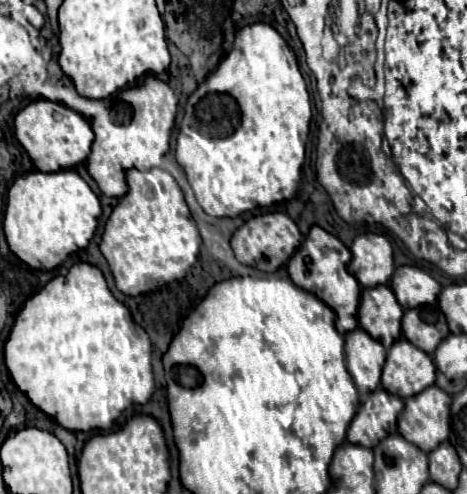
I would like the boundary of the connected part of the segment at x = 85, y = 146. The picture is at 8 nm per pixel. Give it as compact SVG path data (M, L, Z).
M37 99L31 101L25 109L15 115L15 137L29 153L35 167L43 173L55 173L61 169L71 169L83 163L91 151L93 143L93 129L85 117L67 109L65 105Z

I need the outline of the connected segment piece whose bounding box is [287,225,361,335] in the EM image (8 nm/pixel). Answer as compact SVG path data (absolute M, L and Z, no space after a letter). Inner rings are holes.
M313 225L303 245L293 253L293 257L287 263L287 273L291 281L319 297L327 307L335 311L335 329L345 335L357 327L357 305L359 305L359 293L361 285L357 279L347 271L347 265L351 261L351 251L331 233L321 229L319 225Z

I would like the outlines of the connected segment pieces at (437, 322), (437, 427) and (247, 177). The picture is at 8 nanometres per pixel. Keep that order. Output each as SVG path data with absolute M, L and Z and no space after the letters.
M437 305L407 309L401 319L401 331L405 339L409 339L413 345L429 355L449 335L445 315L441 313L441 309L437 309Z
M429 385L421 393L405 399L397 421L399 433L421 451L433 451L449 437L449 405L451 397L437 385Z
M251 23L237 31L231 51L217 69L189 95L177 135L175 159L183 167L197 203L207 215L237 217L255 207L267 207L295 197L305 161L305 141L311 123L311 101L293 49L267 23Z

